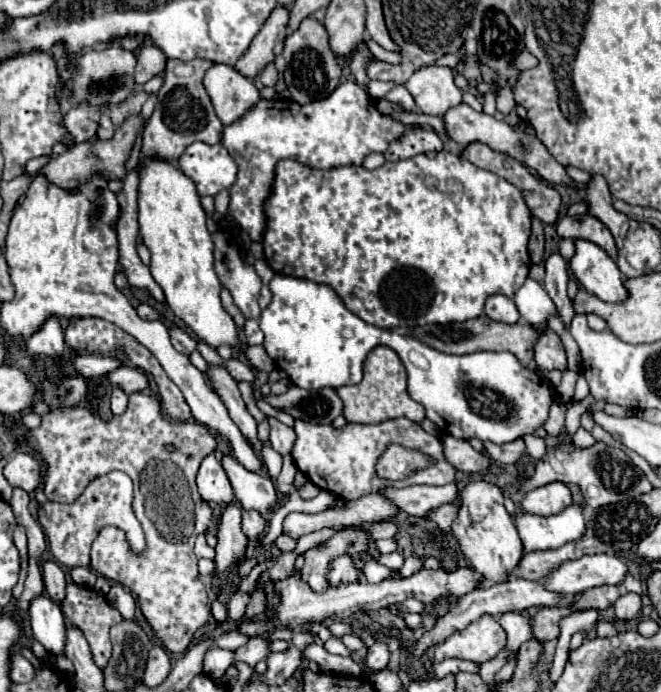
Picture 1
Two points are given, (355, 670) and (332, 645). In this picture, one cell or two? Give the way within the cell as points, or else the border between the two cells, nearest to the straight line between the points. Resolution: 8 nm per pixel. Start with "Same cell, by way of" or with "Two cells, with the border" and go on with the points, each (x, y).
Two cells, with the border (323, 645), (324, 649), (326, 649), (328, 653), (350, 656)

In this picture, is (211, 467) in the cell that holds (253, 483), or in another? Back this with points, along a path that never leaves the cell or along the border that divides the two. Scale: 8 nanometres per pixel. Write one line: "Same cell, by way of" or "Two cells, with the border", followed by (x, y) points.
Two cells, with the border (220, 457), (224, 471), (226, 471), (226, 475), (228, 476), (228, 479), (230, 479), (230, 483), (232, 484), (234, 490), (234, 498)

